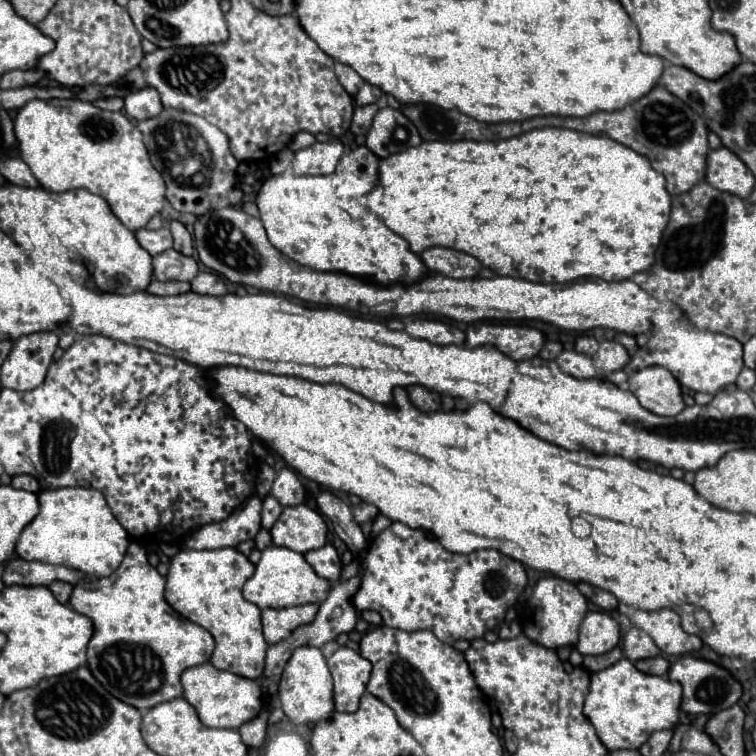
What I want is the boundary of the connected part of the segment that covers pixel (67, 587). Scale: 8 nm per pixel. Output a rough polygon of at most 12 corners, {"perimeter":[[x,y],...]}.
{"perimeter":[[52,582],[48,586],[60,604],[68,604],[72,584]]}

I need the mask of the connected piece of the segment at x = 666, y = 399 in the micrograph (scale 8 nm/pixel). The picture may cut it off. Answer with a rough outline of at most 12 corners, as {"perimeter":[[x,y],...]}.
{"perimeter":[[662,366],[632,372],[628,386],[658,416],[684,410],[680,384]]}

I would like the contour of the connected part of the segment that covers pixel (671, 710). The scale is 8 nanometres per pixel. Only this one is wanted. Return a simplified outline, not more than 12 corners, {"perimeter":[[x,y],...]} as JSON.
{"perimeter":[[628,658],[594,672],[584,714],[604,746],[680,720],[680,684]]}

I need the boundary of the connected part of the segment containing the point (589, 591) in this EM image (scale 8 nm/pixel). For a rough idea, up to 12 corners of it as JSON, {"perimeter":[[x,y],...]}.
{"perimeter":[[578,582],[576,586],[592,604],[602,610],[618,606],[616,596],[596,586]]}

